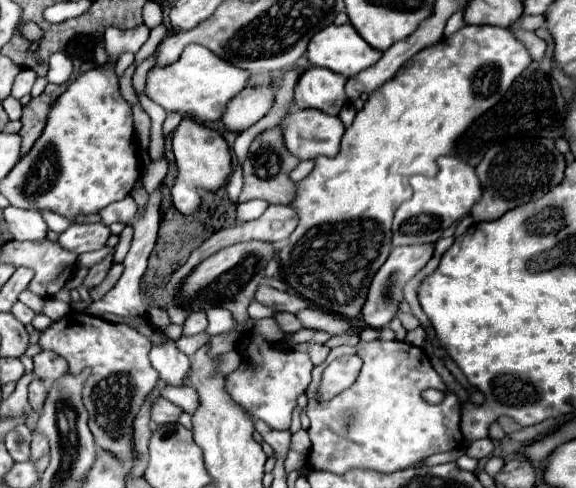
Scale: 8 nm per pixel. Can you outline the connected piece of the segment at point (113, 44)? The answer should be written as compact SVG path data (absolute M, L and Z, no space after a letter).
M145 24L131 28L131 30L119 30L119 28L107 28L105 30L105 46L111 62L117 60L121 52L137 52L145 40L149 38L149 28Z

